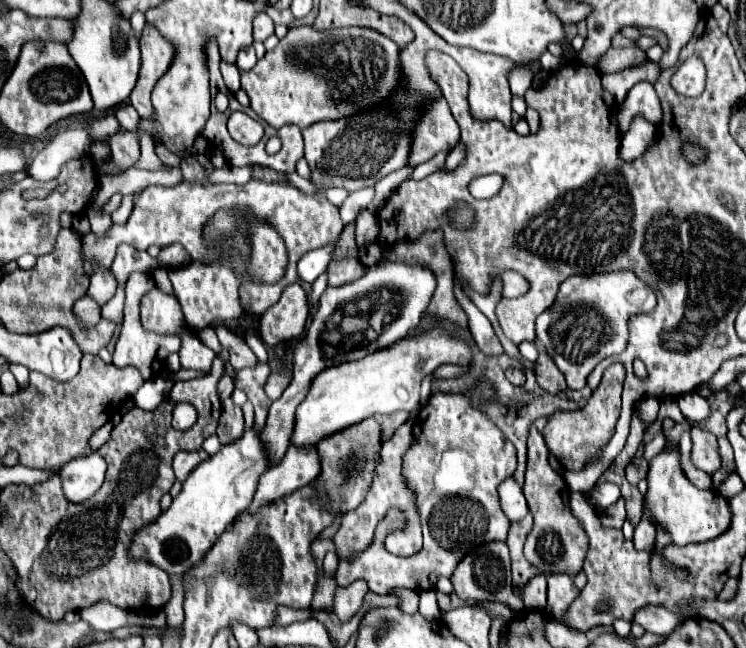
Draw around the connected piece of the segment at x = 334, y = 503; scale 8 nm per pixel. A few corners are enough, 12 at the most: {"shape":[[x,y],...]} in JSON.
{"shape":[[370,418],[322,440],[310,484],[332,512],[356,510],[380,462]]}

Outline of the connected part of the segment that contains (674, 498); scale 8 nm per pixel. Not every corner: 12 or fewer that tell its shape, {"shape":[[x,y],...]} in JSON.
{"shape":[[676,452],[650,462],[644,510],[672,544],[730,524],[718,492],[698,490]]}

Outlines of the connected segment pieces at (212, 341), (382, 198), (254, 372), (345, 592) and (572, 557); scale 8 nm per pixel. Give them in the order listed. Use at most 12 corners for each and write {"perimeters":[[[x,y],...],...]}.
{"perimeters":[[[212,326],[198,332],[200,340],[208,344],[216,354],[220,352],[220,342]],[[407,165],[375,184],[375,197],[367,207],[376,216],[390,192],[408,179],[414,167]],[[268,364],[236,372],[234,386],[254,404],[254,430],[266,424],[272,400],[262,386]],[[366,580],[338,588],[334,614],[348,622],[360,608],[368,592]],[[528,434],[530,564],[578,574],[586,534],[542,434]]]}

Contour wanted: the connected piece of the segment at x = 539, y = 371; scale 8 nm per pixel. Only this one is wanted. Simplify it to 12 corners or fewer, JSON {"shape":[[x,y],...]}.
{"shape":[[545,351],[534,373],[538,385],[557,395],[565,390],[564,375]]}

